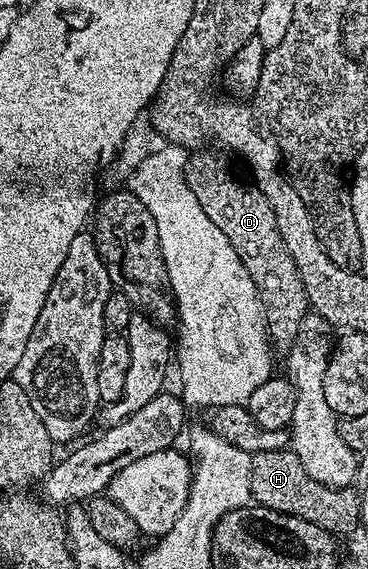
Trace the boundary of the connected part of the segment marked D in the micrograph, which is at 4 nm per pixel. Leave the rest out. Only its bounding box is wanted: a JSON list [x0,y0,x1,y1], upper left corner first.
[186,153,310,353]

